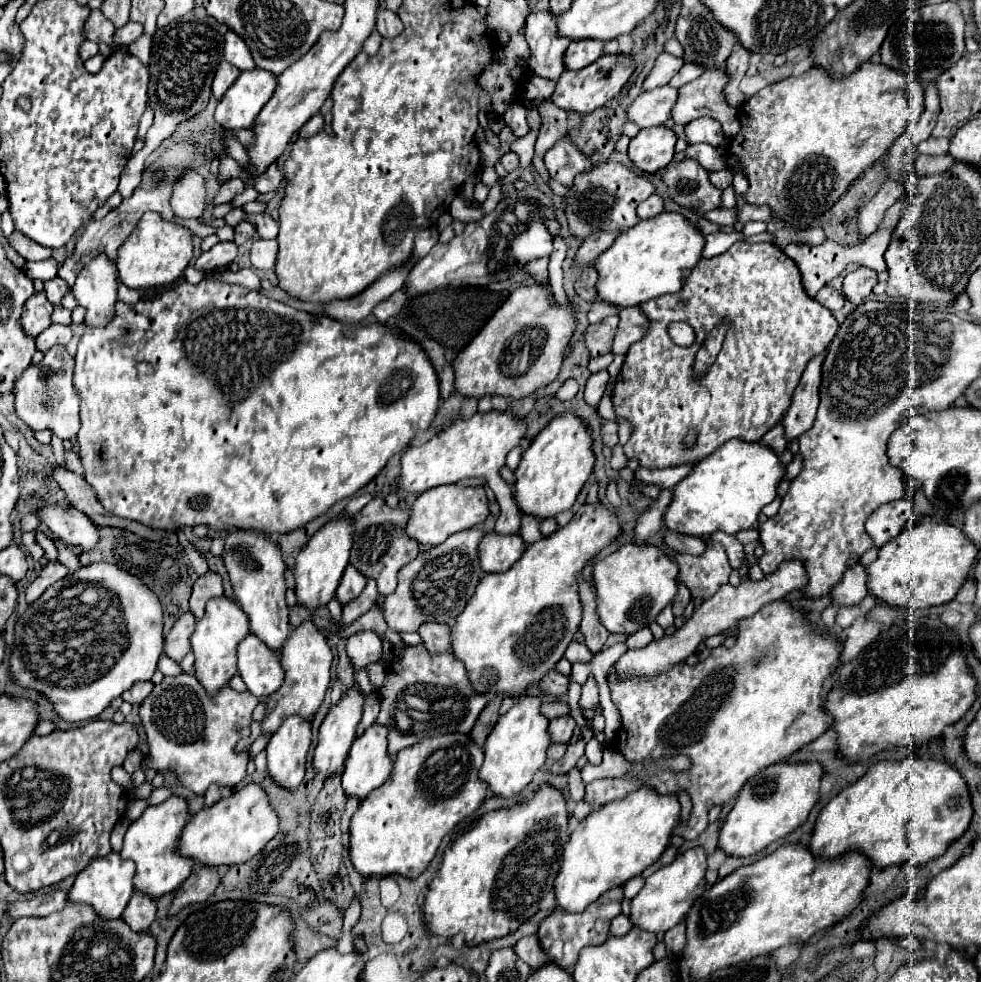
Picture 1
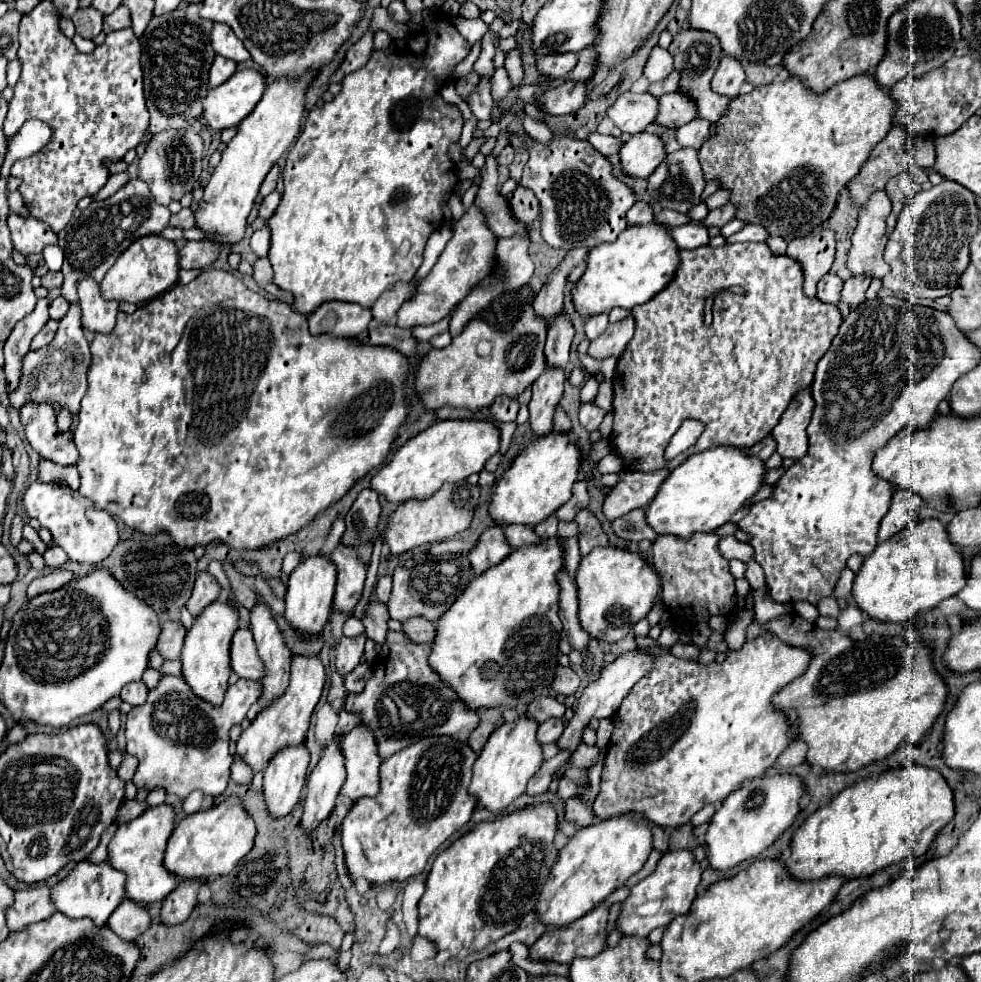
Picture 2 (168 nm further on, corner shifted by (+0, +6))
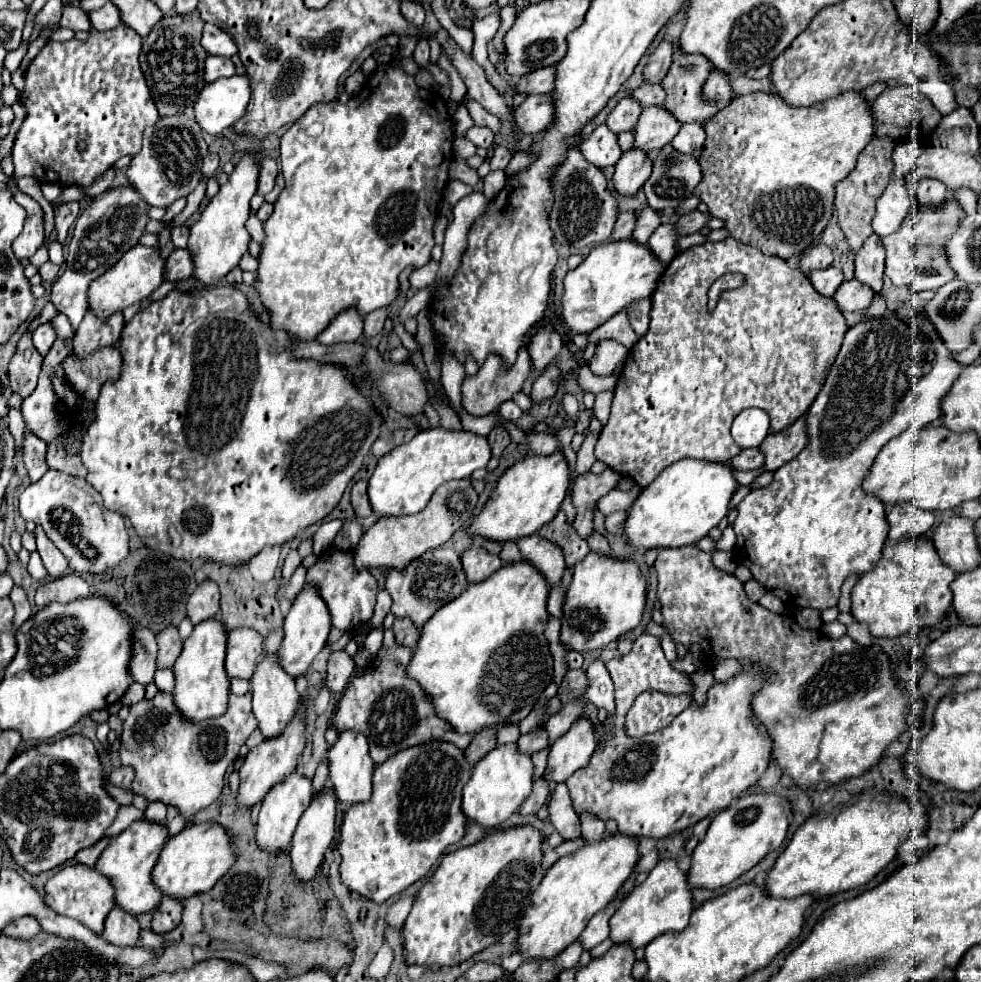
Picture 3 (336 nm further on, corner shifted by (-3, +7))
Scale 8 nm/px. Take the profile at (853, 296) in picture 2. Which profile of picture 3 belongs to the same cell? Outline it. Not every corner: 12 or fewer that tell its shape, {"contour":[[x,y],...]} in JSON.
{"contour":[[858,280],[836,290],[842,312],[864,312],[874,292]]}

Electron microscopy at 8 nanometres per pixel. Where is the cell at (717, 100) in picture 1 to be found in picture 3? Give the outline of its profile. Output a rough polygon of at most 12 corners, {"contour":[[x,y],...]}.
{"contour":[[662,106],[644,108],[634,148],[646,152],[674,140],[680,122]]}

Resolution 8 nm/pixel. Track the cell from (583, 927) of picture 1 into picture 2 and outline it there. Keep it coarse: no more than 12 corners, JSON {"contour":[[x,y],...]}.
{"contour":[[607,905],[567,929],[547,929],[531,961],[595,957],[607,939]]}

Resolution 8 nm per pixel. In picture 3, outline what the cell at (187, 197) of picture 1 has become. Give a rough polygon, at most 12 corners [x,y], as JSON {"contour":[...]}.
{"contour":[[188,116],[146,128],[128,178],[158,208],[188,196],[208,144]]}

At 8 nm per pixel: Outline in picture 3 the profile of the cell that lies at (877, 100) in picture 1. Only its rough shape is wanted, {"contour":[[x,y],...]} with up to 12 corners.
{"contour":[[844,92],[736,96],[694,194],[738,242],[818,242],[874,138]]}

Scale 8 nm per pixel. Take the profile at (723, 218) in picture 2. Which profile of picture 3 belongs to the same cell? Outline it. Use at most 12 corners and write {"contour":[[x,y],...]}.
{"contour":[[694,210],[680,216],[678,228],[696,234],[708,224],[710,214]]}

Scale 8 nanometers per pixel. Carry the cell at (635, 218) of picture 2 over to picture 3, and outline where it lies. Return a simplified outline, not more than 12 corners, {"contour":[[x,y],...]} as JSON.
{"contour":[[620,212],[612,240],[630,238],[634,212]]}

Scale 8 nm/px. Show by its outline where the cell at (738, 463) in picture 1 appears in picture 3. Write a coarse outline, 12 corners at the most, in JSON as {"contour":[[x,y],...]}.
{"contour":[[684,458],[628,510],[642,550],[696,544],[740,488],[730,464]]}

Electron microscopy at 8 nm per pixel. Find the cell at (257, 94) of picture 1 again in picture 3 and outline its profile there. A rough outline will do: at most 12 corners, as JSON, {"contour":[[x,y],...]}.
{"contour":[[218,78],[194,102],[208,134],[246,114],[250,78]]}

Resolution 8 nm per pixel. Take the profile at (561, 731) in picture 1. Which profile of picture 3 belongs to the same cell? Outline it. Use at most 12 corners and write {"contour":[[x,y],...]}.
{"contour":[[544,728],[518,738],[518,750],[534,754],[544,750],[548,732]]}

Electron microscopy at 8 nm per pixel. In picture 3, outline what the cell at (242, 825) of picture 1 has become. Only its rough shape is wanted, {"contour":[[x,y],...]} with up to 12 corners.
{"contour":[[218,822],[166,840],[152,880],[168,896],[210,890],[236,860]]}

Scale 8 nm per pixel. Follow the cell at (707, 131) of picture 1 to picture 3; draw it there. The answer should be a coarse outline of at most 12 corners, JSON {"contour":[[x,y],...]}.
{"contour":[[682,124],[672,146],[698,154],[706,132],[700,124]]}

